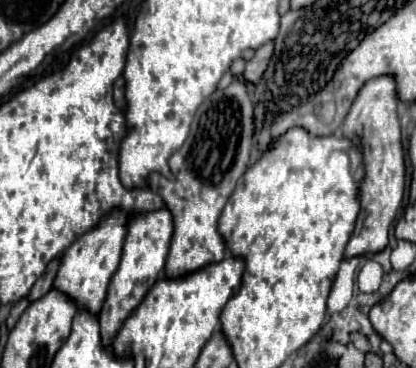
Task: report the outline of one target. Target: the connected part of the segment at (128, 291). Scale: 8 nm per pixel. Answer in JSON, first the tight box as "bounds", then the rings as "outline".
{"bounds":[99,207,173,347],"outline":[[[165,207],[159,211],[153,211],[153,213],[137,215],[129,223],[127,237],[123,243],[121,261],[119,261],[119,267],[117,267],[113,279],[111,279],[107,299],[105,299],[103,309],[99,313],[101,337],[103,337],[105,347],[109,347],[113,337],[119,333],[125,317],[129,317],[129,313],[133,313],[133,309],[137,309],[137,305],[141,303],[141,297],[145,297],[145,293],[149,291],[149,285],[153,285],[153,281],[157,281],[157,277],[161,277],[163,267],[165,267],[165,259],[169,253],[171,233],[173,233],[173,219],[171,219],[169,209],[165,209]]]}

